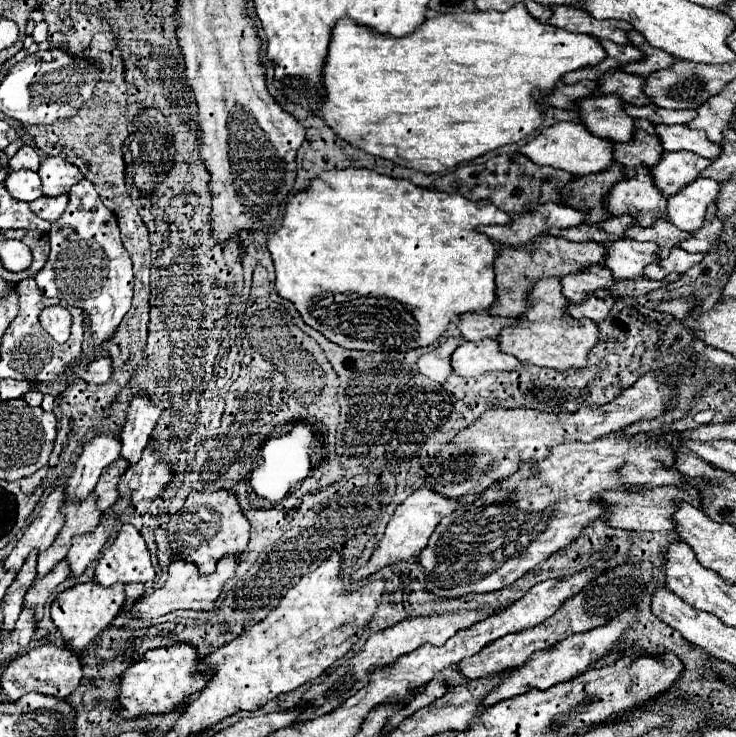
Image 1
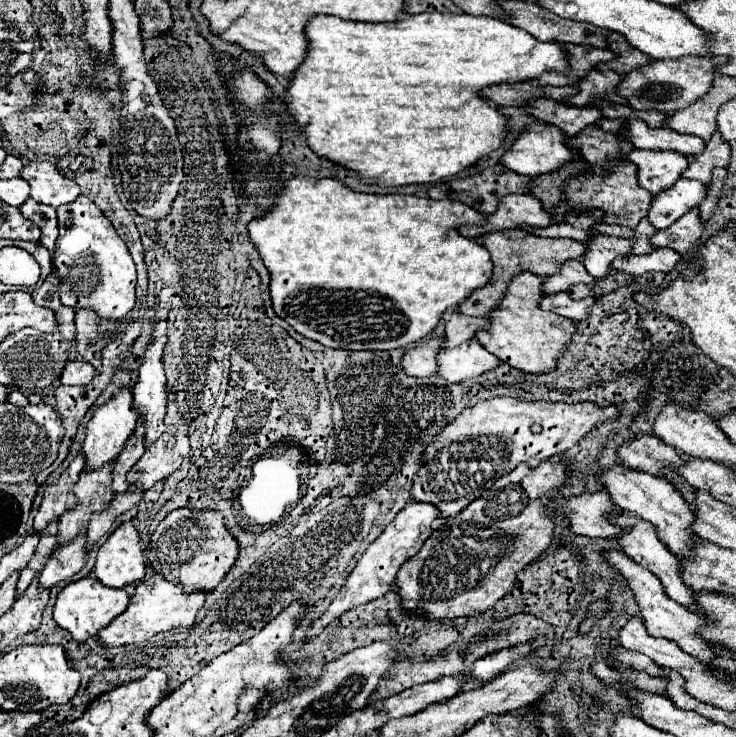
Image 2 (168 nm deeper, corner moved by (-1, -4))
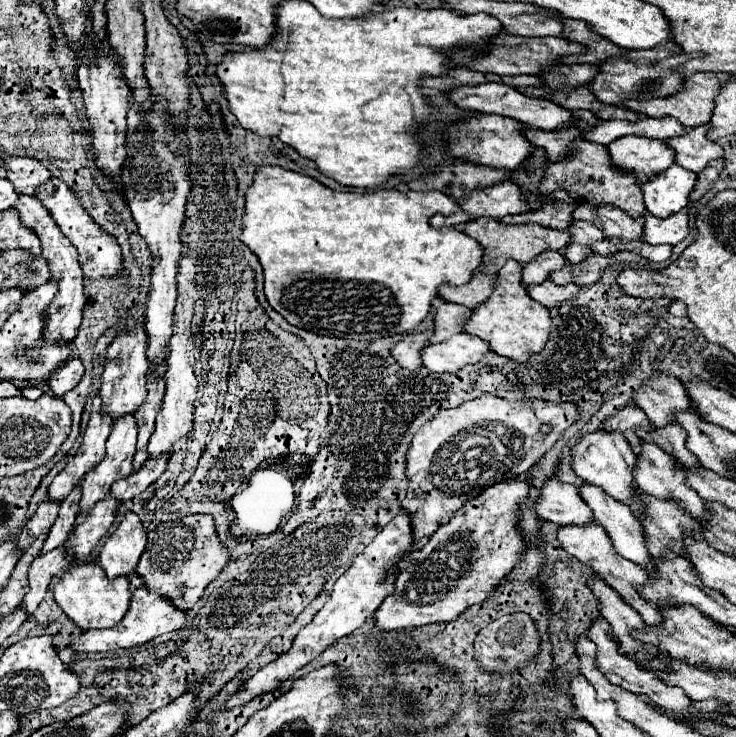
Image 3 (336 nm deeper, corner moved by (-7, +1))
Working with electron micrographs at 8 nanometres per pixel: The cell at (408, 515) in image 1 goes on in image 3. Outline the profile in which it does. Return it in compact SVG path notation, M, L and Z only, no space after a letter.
M402 513L396 519L390 521L390 525L386 525L366 547L364 551L354 559L354 563L350 565L350 569L338 577L338 581L332 587L332 595L326 601L326 605L314 615L312 623L308 623L304 629L300 629L300 633L296 635L290 651L286 651L284 655L280 655L276 661L264 665L256 675L252 675L238 691L234 691L228 701L226 701L226 711L244 705L248 701L252 701L258 695L276 691L278 687L282 687L282 683L286 679L290 679L298 669L302 669L304 665L308 665L310 661L314 661L322 651L326 651L330 645L334 645L338 639L350 635L354 629L358 629L360 625L364 625L366 619L370 619L374 615L374 611L382 605L382 601L392 593L392 577L384 579L386 573L390 571L392 565L396 565L400 559L404 559L410 551L414 551L412 547L412 529L410 529L410 521L408 515Z

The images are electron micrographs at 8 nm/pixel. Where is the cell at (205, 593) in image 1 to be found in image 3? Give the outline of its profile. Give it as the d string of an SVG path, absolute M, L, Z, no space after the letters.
M144 587L136 589L130 597L130 609L124 615L124 619L120 621L120 625L114 625L112 629L90 629L84 631L80 637L76 637L68 647L76 653L104 653L104 651L112 651L112 649L128 649L128 647L138 647L144 645L148 641L152 641L158 635L176 631L184 625L186 613L180 609L174 609L170 605L170 601L164 601L162 597L156 597L154 593L148 593Z

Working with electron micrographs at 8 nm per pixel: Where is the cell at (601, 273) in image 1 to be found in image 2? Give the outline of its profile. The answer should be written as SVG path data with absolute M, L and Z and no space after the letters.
M568 260L562 264L558 274L544 278L544 292L546 294L570 292L570 288L576 284L594 284L594 282L596 278L586 272L580 260Z

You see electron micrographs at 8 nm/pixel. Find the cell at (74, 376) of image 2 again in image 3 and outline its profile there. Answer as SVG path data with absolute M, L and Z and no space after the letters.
M72 357L68 361L64 361L56 371L52 371L52 375L48 377L48 387L52 389L52 393L56 397L62 397L66 391L70 391L84 375L84 367L82 361L78 357Z

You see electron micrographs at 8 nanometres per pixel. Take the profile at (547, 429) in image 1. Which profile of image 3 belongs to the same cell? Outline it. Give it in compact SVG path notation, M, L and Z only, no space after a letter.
M486 393L480 399L462 403L460 407L440 411L432 421L424 423L414 433L410 449L406 453L406 477L410 481L410 487L406 499L402 501L402 509L410 515L414 545L432 535L438 525L448 521L452 513L462 509L468 499L480 495L484 489L496 483L524 475L562 437L564 429L576 421L576 415L578 411L574 403L550 403L540 399L506 401Z

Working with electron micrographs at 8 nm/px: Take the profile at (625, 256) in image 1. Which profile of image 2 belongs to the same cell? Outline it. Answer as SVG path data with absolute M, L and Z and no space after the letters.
M596 234L588 242L588 250L582 258L588 274L592 274L594 278L606 278L608 274L612 274L614 272L612 260L618 256L630 256L634 242L636 242L634 238L624 240L624 238L612 238L612 236Z

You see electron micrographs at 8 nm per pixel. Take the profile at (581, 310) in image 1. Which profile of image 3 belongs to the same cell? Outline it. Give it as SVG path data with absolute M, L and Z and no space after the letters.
M546 279L544 283L538 283L538 285L526 285L528 295L548 309L560 301L566 301L568 297L574 297L576 289L578 289L578 285L574 285L574 283L572 285L556 285L550 279Z

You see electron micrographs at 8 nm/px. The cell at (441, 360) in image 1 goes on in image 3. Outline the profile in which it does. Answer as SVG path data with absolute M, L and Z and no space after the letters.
M406 337L400 339L394 347L392 347L392 357L398 361L400 367L416 371L420 367L420 349L426 345L426 341L422 339L414 339L414 337Z

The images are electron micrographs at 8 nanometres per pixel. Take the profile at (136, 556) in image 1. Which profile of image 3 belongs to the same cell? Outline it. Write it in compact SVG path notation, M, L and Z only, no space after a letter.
M126 511L122 523L106 539L98 555L98 565L108 577L128 577L136 571L136 561L146 547L146 529L134 511Z

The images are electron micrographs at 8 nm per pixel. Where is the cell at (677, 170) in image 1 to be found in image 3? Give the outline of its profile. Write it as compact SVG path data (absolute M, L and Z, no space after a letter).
M636 135L612 141L608 153L612 165L622 173L636 173L638 183L648 181L674 163L674 153L664 141Z

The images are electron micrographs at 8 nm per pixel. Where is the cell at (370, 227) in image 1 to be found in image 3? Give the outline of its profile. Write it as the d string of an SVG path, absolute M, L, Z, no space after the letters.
M258 167L252 185L246 189L246 211L242 217L242 235L240 241L258 257L258 261L262 263L264 269L264 295L270 303L270 307L274 311L278 311L290 325L308 329L312 333L320 333L320 335L330 335L330 337L340 337L340 339L380 339L380 337L392 337L392 335L402 335L412 331L430 311L432 299L436 297L436 289L442 283L450 283L450 285L464 285L470 281L474 269L480 265L480 257L482 257L482 247L468 237L466 233L454 229L454 227L442 227L442 229L434 229L430 227L430 217L436 213L442 215L452 215L454 211L458 211L460 207L456 205L456 201L452 201L448 195L436 193L436 191L372 191L372 193L350 193L350 191L332 191L328 187L324 187L322 183L318 183L312 177L306 177L302 173L294 173L294 171L286 171L282 167Z

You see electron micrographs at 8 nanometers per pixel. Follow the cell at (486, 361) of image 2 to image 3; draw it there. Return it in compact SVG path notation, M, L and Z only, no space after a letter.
M456 333L442 343L430 343L422 349L422 365L432 373L454 373L458 367L478 363L488 351L488 343L470 333Z

